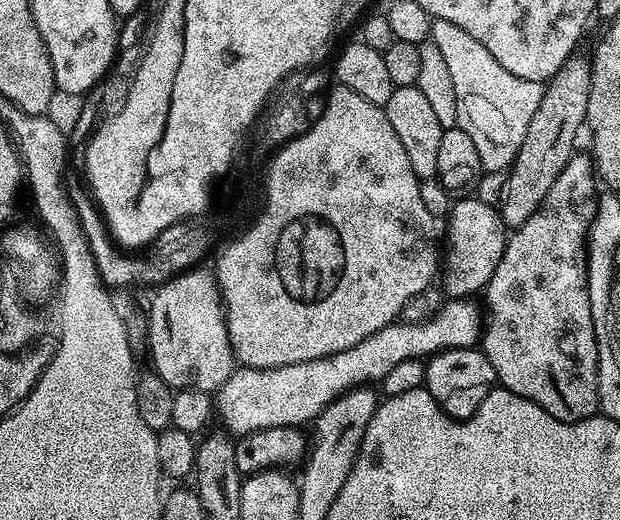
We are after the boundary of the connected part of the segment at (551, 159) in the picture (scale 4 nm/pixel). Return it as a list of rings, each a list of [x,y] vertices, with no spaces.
[[[571,57],[553,74],[553,78],[544,84],[539,109],[533,111],[531,121],[525,127],[523,145],[519,145],[517,156],[508,168],[509,176],[501,187],[501,203],[499,210],[501,220],[506,228],[516,229],[539,209],[543,197],[555,185],[555,177],[567,165],[574,155],[573,142],[577,139],[577,130],[582,130],[585,114],[587,113],[587,97],[589,82],[593,68],[590,60]]]

